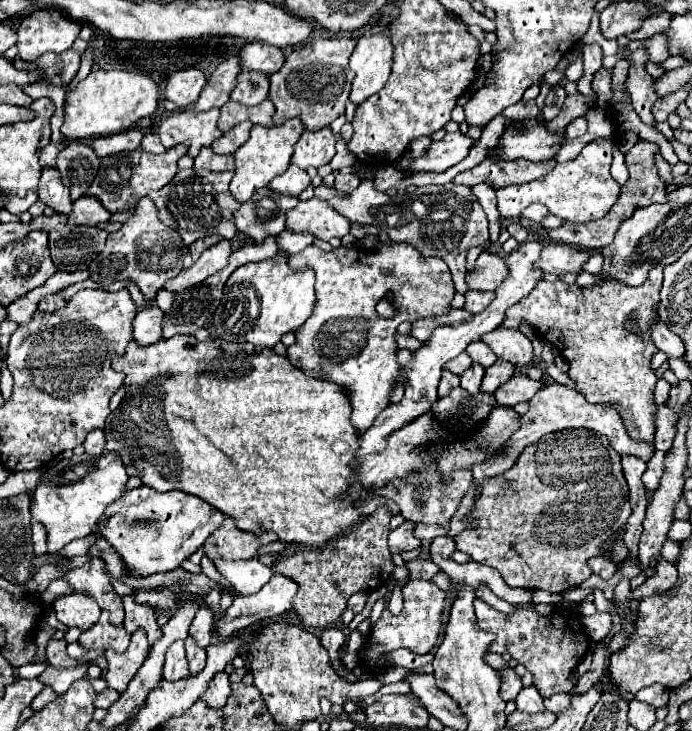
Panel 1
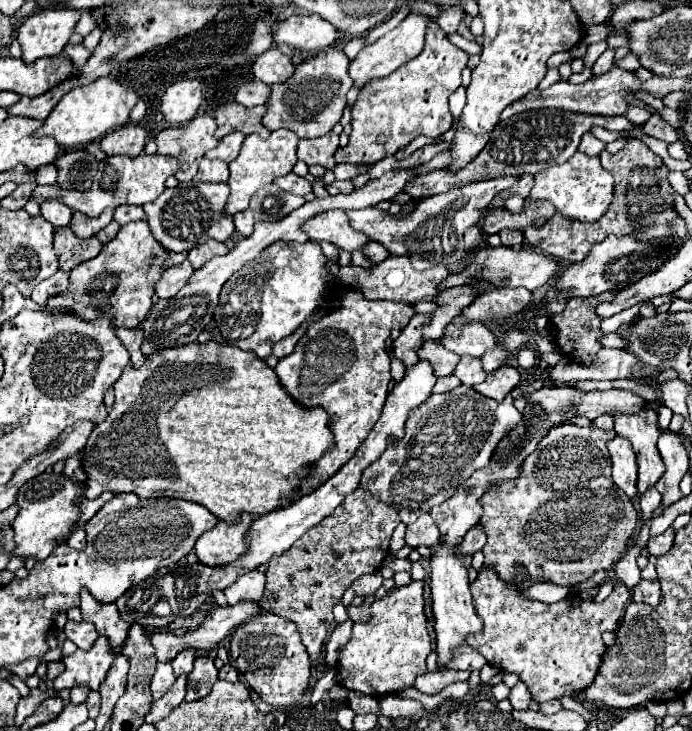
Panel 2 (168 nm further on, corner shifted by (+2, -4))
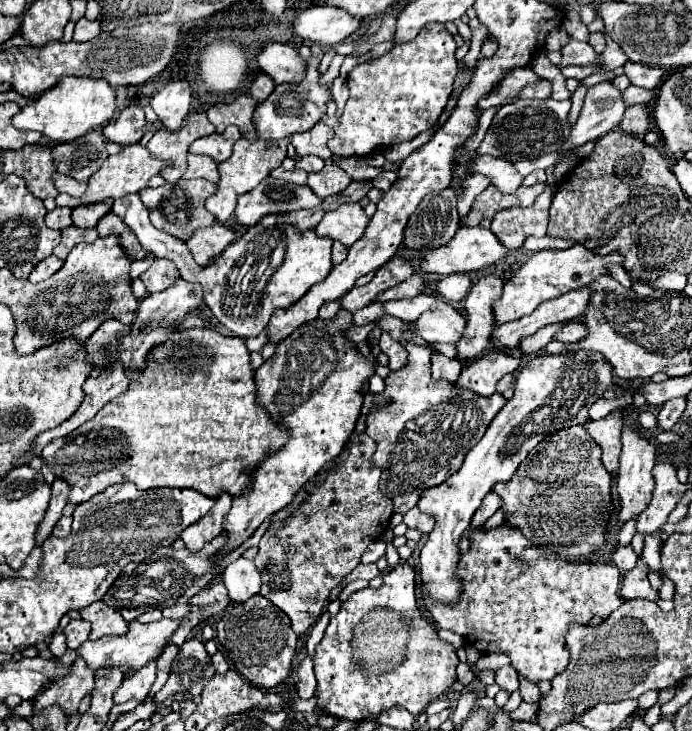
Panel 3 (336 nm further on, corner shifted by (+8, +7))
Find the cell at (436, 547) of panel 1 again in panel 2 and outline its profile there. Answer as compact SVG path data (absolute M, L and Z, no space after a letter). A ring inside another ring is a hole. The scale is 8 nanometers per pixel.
M474 526L474 528L470 528L470 530L466 532L464 542L460 542L456 550L458 550L462 556L472 556L472 554L476 554L478 550L482 550L484 544L486 544L486 534L482 532L480 526Z

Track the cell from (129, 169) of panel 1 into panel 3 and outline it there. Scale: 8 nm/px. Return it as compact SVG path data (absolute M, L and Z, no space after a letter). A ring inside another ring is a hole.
M140 143L128 145L128 147L124 147L122 153L110 155L110 157L106 159L106 163L90 177L88 189L86 189L86 193L84 193L82 197L70 197L70 195L66 195L66 193L60 193L60 195L56 197L56 205L58 205L58 207L70 207L70 209L74 209L74 207L78 207L78 205L100 203L100 201L104 201L104 199L108 199L108 197L110 197L110 199L120 199L120 197L124 197L124 195L128 195L128 193L138 193L138 191L142 191L142 189L148 185L148 181L150 181L154 175L158 175L160 169L164 169L166 165L168 165L166 161L154 159L154 157L148 153L148 149L142 147Z

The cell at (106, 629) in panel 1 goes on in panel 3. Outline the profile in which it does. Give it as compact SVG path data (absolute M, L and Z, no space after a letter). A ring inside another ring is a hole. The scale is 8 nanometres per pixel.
M76 661L70 675L54 681L46 691L34 699L34 715L44 711L50 705L60 705L64 715L78 713L78 703L84 695L94 689L94 673L86 667L84 661Z

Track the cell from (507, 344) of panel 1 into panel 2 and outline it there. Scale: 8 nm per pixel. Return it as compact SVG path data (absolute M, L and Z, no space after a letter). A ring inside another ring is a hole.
M474 322L474 324L468 324L464 326L462 330L462 336L452 340L452 338L446 338L442 342L448 350L452 350L454 354L458 356L482 356L484 352L496 348L498 344L498 338L492 330L488 330L484 324L480 322Z

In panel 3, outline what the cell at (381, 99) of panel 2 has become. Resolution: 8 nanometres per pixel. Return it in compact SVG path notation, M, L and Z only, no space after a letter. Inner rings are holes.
M430 23L422 27L422 31L414 41L394 47L390 53L372 59L364 65L356 65L348 75L350 97L346 101L340 123L334 129L334 137L328 141L330 151L340 157L366 157L372 155L376 149L410 141L422 131L430 129L442 115L446 101L452 93L452 83L458 73L458 61L454 57L454 51L456 51L456 43L452 35L444 29L444 25Z

